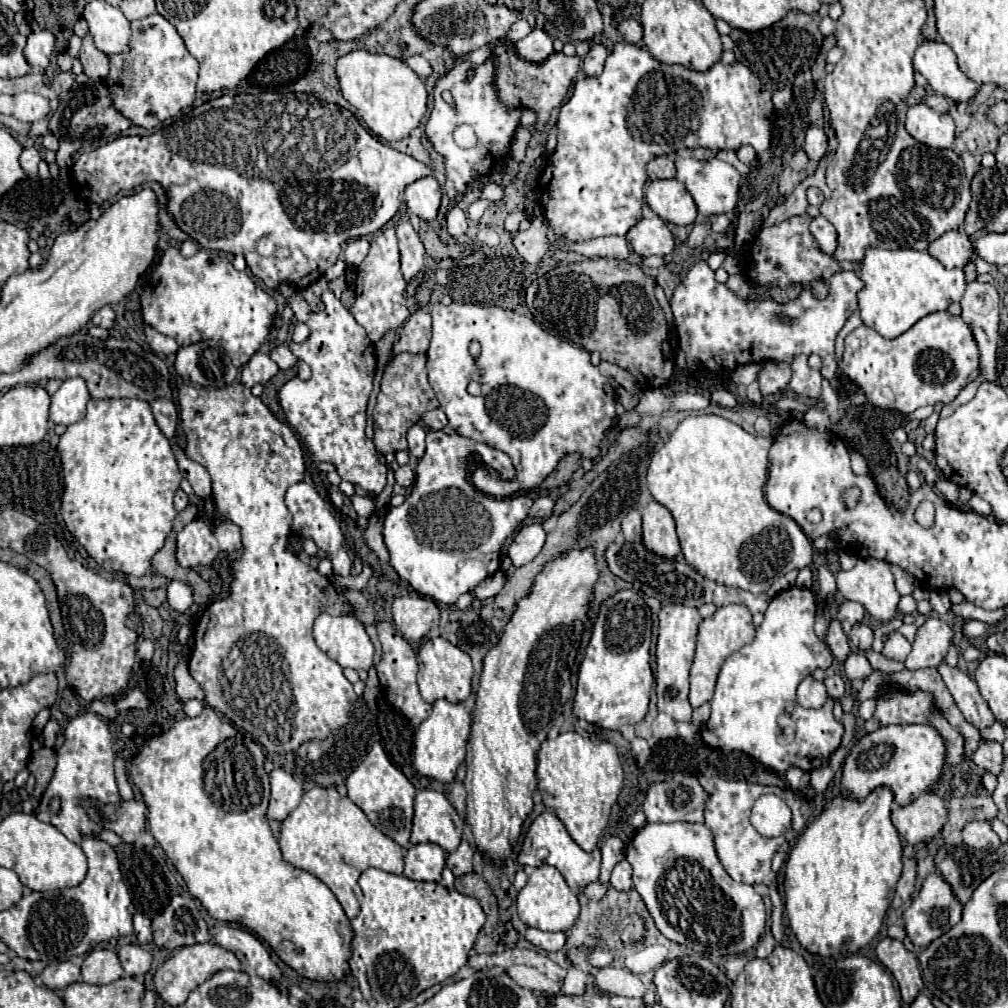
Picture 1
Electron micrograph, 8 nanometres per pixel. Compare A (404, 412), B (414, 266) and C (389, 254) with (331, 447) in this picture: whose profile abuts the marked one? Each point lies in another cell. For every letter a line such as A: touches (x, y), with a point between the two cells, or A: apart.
A: touches (375, 445)
B: apart
C: touches (357, 322)

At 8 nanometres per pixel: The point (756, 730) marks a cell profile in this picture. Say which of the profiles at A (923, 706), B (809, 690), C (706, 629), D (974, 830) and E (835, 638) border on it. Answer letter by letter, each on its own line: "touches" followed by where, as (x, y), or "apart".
A: apart
B: touches (801, 705)
C: touches (725, 660)
D: apart
E: touches (829, 650)

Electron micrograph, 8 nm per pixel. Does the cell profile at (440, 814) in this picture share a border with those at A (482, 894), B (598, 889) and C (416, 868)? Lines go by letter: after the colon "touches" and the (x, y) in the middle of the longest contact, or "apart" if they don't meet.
A: apart
B: apart
C: touches (431, 842)

